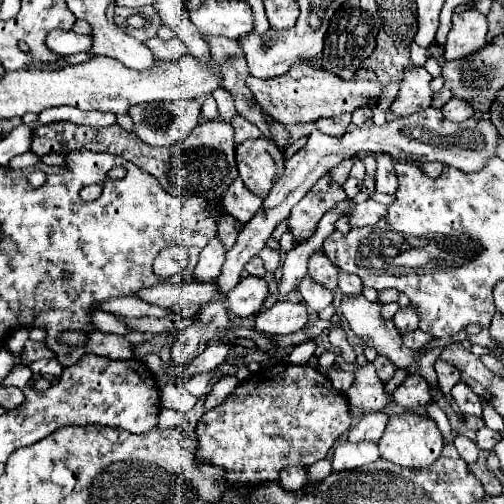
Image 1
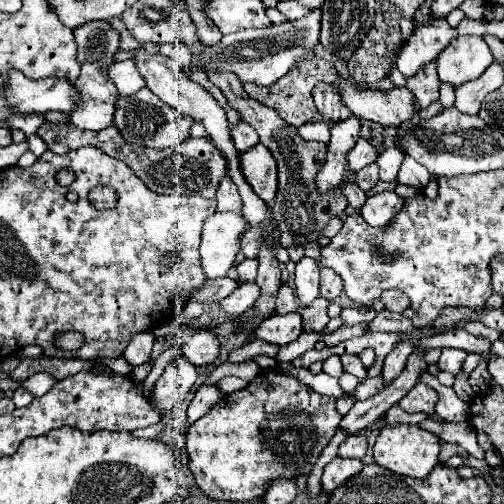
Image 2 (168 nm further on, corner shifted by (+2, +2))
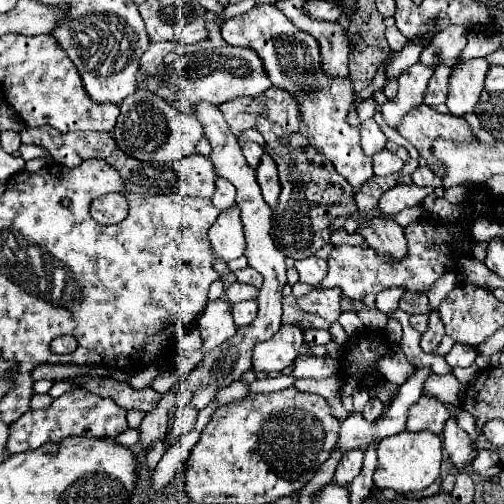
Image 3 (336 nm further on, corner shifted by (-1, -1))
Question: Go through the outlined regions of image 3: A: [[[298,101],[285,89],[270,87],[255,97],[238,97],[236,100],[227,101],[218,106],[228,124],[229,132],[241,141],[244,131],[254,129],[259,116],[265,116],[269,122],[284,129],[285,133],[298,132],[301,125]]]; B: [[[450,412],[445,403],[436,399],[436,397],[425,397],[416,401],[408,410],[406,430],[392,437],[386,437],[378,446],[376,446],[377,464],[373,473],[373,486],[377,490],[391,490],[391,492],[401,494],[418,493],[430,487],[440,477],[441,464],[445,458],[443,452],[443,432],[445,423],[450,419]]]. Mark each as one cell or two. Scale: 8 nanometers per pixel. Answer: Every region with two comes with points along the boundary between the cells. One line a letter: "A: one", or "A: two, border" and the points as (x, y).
A: one
B: two, border (406, 430), (411, 432), (428, 431), (441, 437)

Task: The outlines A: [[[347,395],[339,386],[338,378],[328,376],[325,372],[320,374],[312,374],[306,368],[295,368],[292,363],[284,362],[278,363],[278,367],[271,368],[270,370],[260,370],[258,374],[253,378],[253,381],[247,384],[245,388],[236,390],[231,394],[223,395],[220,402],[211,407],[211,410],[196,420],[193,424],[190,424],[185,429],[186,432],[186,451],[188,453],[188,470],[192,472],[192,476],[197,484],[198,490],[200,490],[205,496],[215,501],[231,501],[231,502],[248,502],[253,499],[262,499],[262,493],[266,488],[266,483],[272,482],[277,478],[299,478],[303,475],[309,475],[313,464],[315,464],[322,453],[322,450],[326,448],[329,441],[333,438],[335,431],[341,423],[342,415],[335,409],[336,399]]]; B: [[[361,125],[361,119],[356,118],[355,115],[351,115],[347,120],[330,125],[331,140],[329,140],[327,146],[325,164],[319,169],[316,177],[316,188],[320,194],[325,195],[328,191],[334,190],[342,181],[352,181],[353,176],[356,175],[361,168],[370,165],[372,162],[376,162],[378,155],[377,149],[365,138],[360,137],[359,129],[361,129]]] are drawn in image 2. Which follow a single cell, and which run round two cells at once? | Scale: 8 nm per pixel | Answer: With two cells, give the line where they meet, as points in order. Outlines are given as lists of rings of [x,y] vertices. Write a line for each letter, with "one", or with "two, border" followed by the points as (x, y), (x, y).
A: two, border (277, 367), (285, 373), (295, 375), (305, 385), (335, 399)
B: two, border (360, 137), (345, 155), (345, 169), (353, 175)

